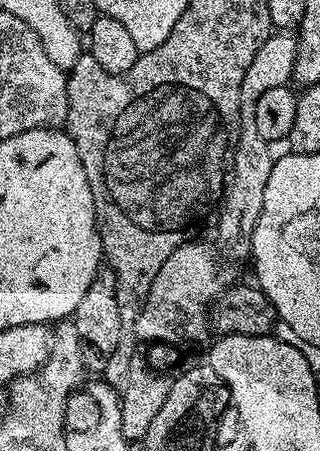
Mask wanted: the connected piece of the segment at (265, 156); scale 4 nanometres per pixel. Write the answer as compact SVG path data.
M287 30L272 31L271 37L257 50L257 58L253 58L249 70L245 70L245 78L241 78L239 137L235 143L227 193L223 195L223 204L217 213L219 244L227 251L227 256L231 260L246 261L251 255L251 235L257 218L261 218L261 202L265 202L265 186L276 162L276 157L271 156L272 145L265 138L261 138L261 134L257 134L255 121L257 98L261 98L265 90L273 90L273 86L287 84L292 79L291 71L297 58L298 45L298 35Z

